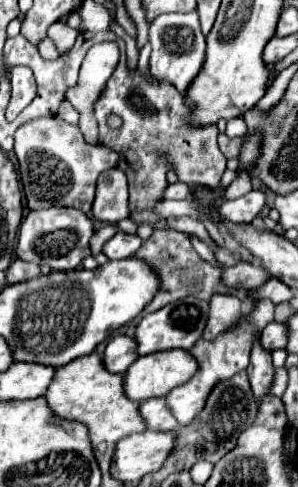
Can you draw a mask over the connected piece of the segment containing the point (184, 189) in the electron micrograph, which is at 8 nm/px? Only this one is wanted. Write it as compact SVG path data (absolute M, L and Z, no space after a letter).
M186 183L168 184L164 197L166 200L185 200L193 192L193 188Z

